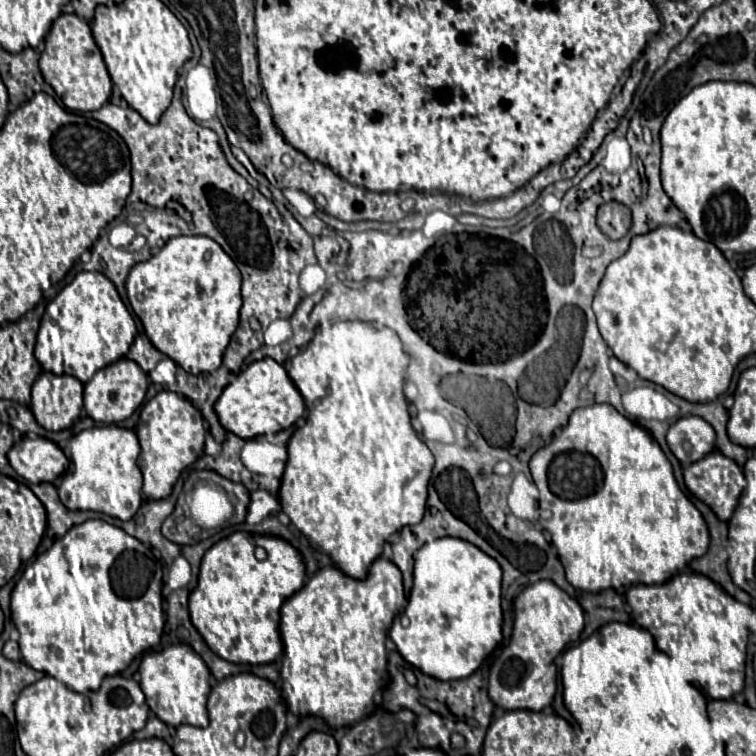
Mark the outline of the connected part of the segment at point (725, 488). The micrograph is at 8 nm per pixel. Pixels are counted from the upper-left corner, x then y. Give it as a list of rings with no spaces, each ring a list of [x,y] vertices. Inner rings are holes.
[[[718,450],[708,454],[706,458],[690,464],[688,468],[684,468],[684,482],[686,482],[686,488],[698,498],[702,500],[704,504],[708,504],[712,508],[712,512],[722,520],[722,522],[728,522],[736,504],[738,504],[738,498],[740,498],[740,492],[744,490],[746,486],[746,480],[744,480],[744,474],[740,470],[740,466],[722,456]]]

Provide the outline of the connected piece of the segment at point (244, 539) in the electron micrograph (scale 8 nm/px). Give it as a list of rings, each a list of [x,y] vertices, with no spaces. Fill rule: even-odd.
[[[234,532],[206,550],[198,588],[190,594],[190,618],[204,642],[220,658],[234,664],[270,664],[282,656],[278,632],[278,612],[286,598],[296,594],[306,580],[300,554],[284,540],[270,536],[250,536]],[[262,546],[268,552],[264,562],[256,560],[254,550]]]

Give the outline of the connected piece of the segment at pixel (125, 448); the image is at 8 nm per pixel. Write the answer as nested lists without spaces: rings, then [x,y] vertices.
[[[100,426],[76,434],[68,444],[70,468],[58,484],[58,496],[68,510],[94,510],[118,520],[132,520],[142,504],[142,472],[136,464],[140,454],[132,430]]]

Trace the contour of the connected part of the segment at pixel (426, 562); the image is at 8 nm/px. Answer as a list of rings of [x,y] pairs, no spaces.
[[[438,538],[422,546],[422,550],[414,554],[414,586],[404,608],[408,626],[402,626],[400,618],[396,618],[390,628],[390,638],[398,646],[404,660],[438,680],[458,680],[470,676],[502,640],[500,580],[502,570],[498,562],[466,540]]]

